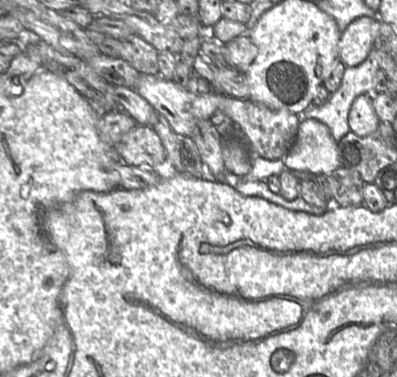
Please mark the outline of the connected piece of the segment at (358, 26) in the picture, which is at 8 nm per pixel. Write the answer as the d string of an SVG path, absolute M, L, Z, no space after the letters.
M359 17L341 32L338 43L338 58L346 67L362 63L374 48L380 20L373 17Z

